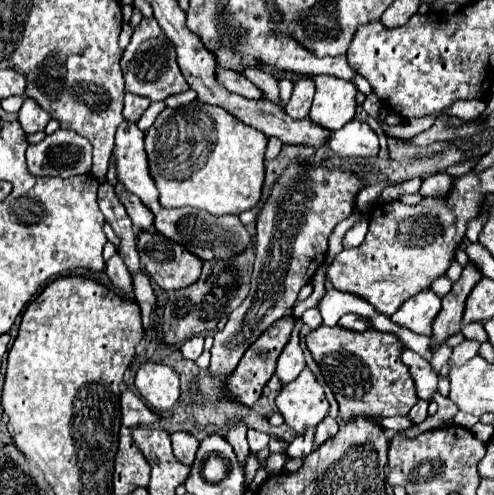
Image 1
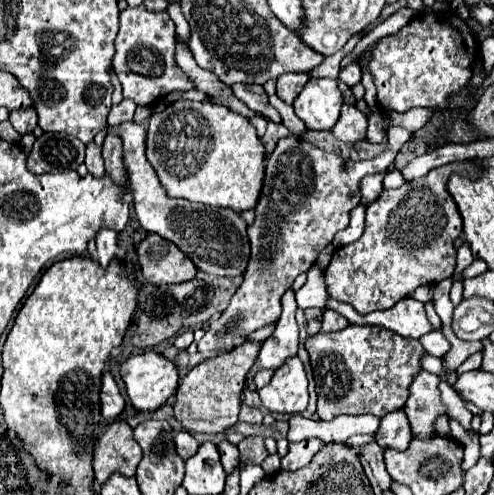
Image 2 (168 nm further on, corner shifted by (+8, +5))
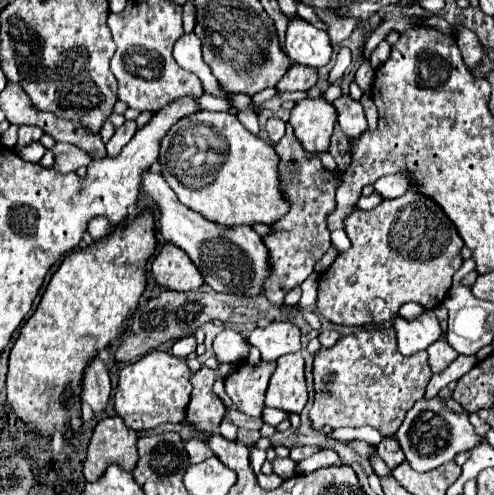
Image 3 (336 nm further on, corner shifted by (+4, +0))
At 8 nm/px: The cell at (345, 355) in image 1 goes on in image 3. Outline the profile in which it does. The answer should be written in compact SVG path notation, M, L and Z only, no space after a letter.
M392 328L360 330L356 334L348 334L340 338L332 348L324 348L314 356L314 406L310 410L310 422L316 430L322 430L324 426L332 426L332 428L372 426L380 430L382 436L394 436L408 408L412 408L424 396L430 378L432 372L430 366L426 364L424 352L402 356L396 348L396 334Z

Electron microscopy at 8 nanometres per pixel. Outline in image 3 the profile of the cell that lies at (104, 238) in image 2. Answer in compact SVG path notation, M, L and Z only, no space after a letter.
M96 218L96 220L88 222L88 234L94 240L102 240L104 236L108 236L108 232L110 232L110 224L104 218Z

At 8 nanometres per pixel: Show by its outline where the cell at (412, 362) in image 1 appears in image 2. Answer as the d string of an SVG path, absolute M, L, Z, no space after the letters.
M426 369L416 375L416 379L410 383L410 397L404 405L404 411L410 419L414 439L428 439L434 435L436 415L446 413L440 401L436 375L428 373Z

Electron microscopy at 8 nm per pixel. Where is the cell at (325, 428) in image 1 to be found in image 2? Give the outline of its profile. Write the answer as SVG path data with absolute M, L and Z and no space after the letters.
M310 437L298 443L290 443L288 453L281 458L281 470L296 471L300 467L310 465L312 457L320 451L324 443L318 437Z

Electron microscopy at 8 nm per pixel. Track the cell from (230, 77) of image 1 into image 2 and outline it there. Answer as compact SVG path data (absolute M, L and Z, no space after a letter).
M236 83L234 93L238 99L242 99L252 111L262 113L264 117L268 117L274 123L280 123L280 115L278 111L268 103L268 95L264 93L262 85L254 85L254 83Z

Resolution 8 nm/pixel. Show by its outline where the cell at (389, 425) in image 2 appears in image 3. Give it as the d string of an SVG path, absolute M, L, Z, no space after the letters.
M384 438L378 444L378 454L382 456L382 460L386 462L386 466L390 470L394 470L396 466L400 466L404 462L404 452L402 452L400 444L394 438Z

